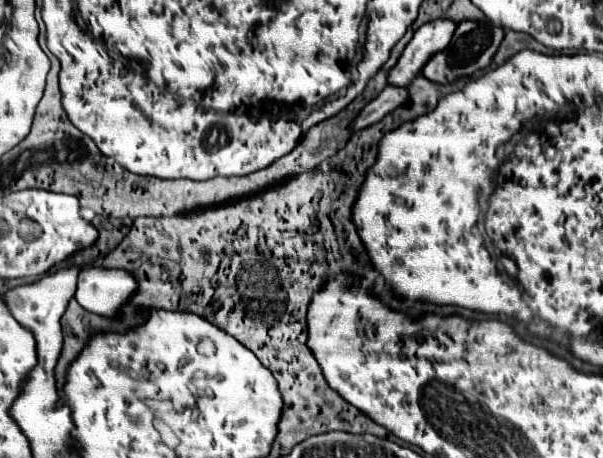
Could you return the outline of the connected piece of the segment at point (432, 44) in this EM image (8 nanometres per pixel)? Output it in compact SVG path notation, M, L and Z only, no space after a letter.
M438 18L434 22L426 22L426 26L420 26L406 44L398 64L390 70L388 82L394 86L408 86L414 76L420 74L430 56L450 44L454 30L456 24L450 22L450 18Z

